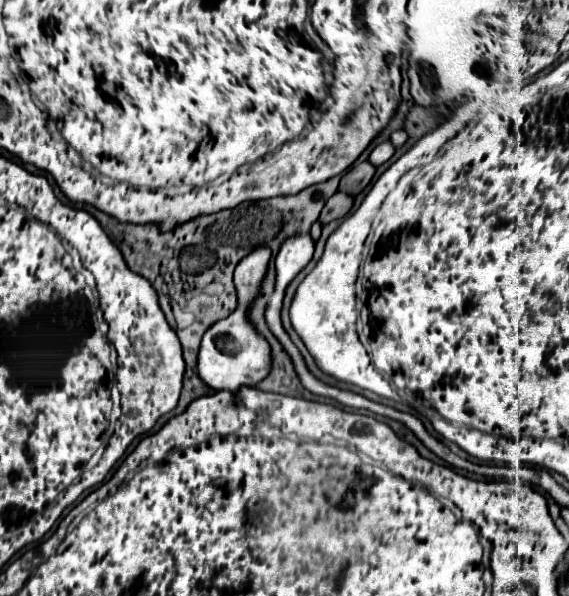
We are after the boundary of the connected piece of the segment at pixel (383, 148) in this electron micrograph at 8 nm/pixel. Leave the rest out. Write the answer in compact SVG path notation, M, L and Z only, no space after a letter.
M382 142L382 144L378 144L378 146L372 150L372 154L370 154L370 164L380 166L380 164L388 162L388 160L392 158L392 154L394 154L394 146L392 146L390 142Z

